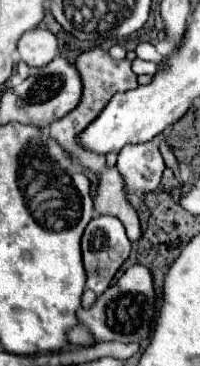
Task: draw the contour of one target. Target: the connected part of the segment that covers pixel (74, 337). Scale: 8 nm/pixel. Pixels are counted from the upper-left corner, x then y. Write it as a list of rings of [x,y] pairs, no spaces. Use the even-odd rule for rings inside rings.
[[[81,324],[69,328],[65,334],[67,334],[67,342],[73,344],[73,346],[91,346],[91,344],[95,344],[95,342],[89,342],[91,336],[89,336],[89,332]]]

